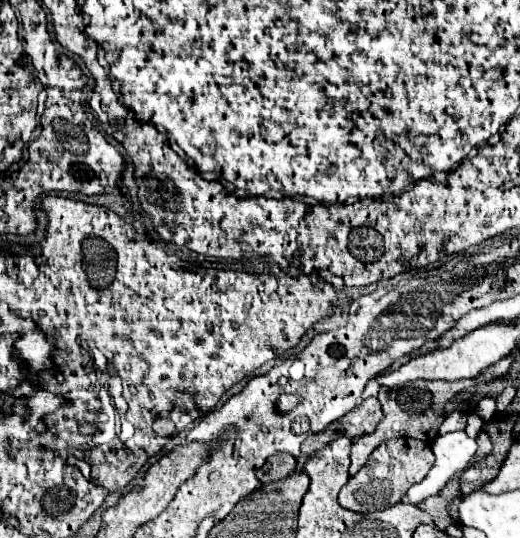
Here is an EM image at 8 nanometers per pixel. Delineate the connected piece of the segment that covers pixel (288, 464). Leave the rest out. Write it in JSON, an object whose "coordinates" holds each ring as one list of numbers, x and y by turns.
{"coordinates":[[273,454,265,466,259,470,257,478,263,482,263,484,269,484,271,480,279,480,283,476,287,476,291,470,295,470,295,458,289,456,289,454]]}

